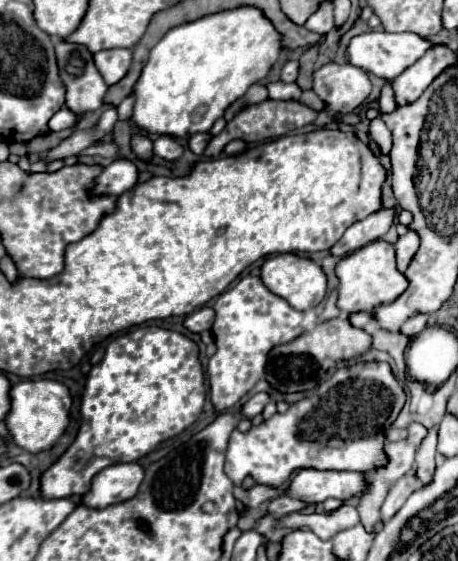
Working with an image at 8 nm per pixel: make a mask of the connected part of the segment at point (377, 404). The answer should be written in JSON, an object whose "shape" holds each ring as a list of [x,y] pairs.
{"shape":[[[372,361],[340,367],[314,395],[292,403],[286,413],[274,413],[260,425],[252,425],[246,433],[234,429],[226,451],[224,473],[238,487],[252,475],[254,483],[280,489],[302,469],[376,471],[386,465],[384,433],[404,403],[406,393],[388,363]]]}

